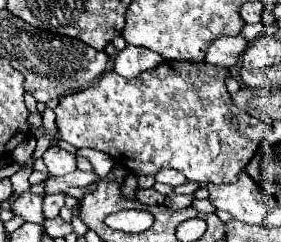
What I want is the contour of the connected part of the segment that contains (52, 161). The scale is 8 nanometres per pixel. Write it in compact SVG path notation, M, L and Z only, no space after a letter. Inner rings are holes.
M50 146L44 152L42 160L48 166L50 176L64 176L64 174L76 170L76 156L66 152L66 150L62 150L60 146Z

